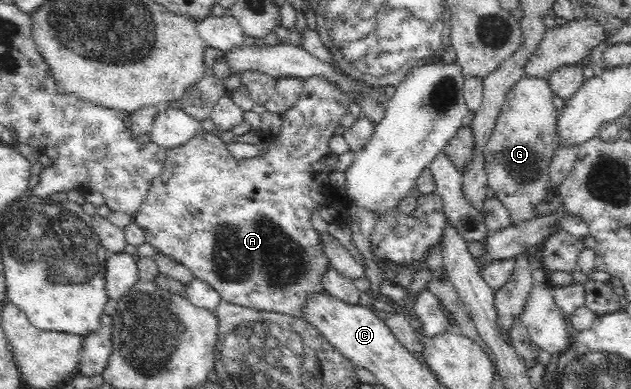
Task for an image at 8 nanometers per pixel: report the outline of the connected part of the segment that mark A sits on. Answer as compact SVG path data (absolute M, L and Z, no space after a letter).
M311 76L302 80L302 90L299 99L287 111L281 114L281 129L275 136L267 137L264 141L267 149L251 159L235 160L225 153L224 143L220 137L213 135L211 132L203 132L200 130L190 141L187 141L181 147L169 149L166 151L166 161L164 163L163 172L160 177L155 178L152 187L143 204L141 210L133 215L133 221L137 222L143 231L147 242L149 242L157 253L170 258L171 260L181 263L189 269L194 279L207 282L220 295L222 301L227 301L233 305L241 305L247 308L257 309L259 311L271 311L275 313L285 313L291 317L303 320L303 305L307 305L307 297L311 297L313 293L323 291L323 277L330 269L330 260L323 249L323 242L319 232L313 228L311 224L311 215L321 214L322 211L329 207L336 207L337 201L329 201L327 198L327 187L320 183L316 177L317 172L315 165L325 160L331 153L329 141L335 136L335 129L340 127L340 120L343 114L347 113L349 105L353 103L351 96L337 84L325 79L321 76Z

